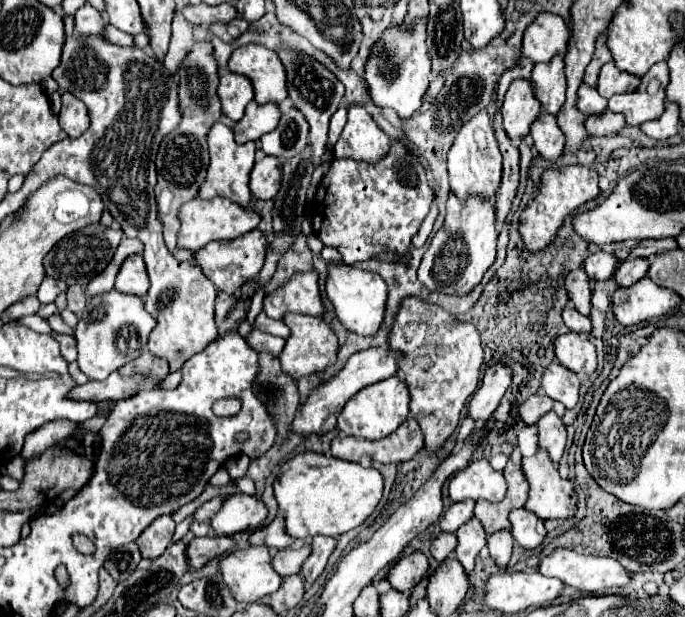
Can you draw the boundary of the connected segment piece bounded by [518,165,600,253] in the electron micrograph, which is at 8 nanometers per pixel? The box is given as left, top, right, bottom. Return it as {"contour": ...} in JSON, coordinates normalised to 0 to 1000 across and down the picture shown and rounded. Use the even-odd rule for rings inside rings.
{"contour":[[[838,267],[838,271],[794,277],[791,300],[785,306],[782,323],[759,348],[756,378],[762,378],[762,397],[768,400],[768,407],[785,410],[785,407],[797,404],[797,397],[803,397],[809,391],[809,381],[820,368],[826,348],[838,345],[847,332],[853,332],[858,326],[867,326],[873,316],[876,316],[873,280],[867,274],[861,274],[861,271]]]}

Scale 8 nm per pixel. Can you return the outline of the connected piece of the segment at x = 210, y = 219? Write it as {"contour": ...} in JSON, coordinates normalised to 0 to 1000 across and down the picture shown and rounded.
{"contour":[[[286,319],[263,335],[260,352],[266,358],[266,368],[260,378],[260,400],[277,404],[277,407],[289,407],[298,397],[304,397],[307,391],[339,391],[339,387],[374,371],[380,361],[380,348],[374,342],[356,339],[327,319],[312,319],[307,326]]]}

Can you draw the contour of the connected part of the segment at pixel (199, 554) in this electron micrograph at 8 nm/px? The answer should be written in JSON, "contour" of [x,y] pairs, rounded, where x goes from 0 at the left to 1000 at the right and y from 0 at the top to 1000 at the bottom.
{"contour":[[[280,870],[274,880],[274,906],[277,906],[277,919],[283,922],[295,922],[304,909],[309,909],[312,903],[321,903],[324,896],[333,896],[345,887],[339,870]]]}

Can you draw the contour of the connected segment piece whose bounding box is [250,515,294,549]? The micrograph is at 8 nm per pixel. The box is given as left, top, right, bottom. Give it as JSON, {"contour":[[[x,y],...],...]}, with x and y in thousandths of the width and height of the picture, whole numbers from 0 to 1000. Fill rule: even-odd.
{"contour":[[[406,835],[394,851],[385,851],[382,857],[371,861],[365,867],[365,880],[368,883],[388,883],[394,890],[418,890],[429,880],[429,874],[423,874],[423,867],[418,867],[415,838]]]}

